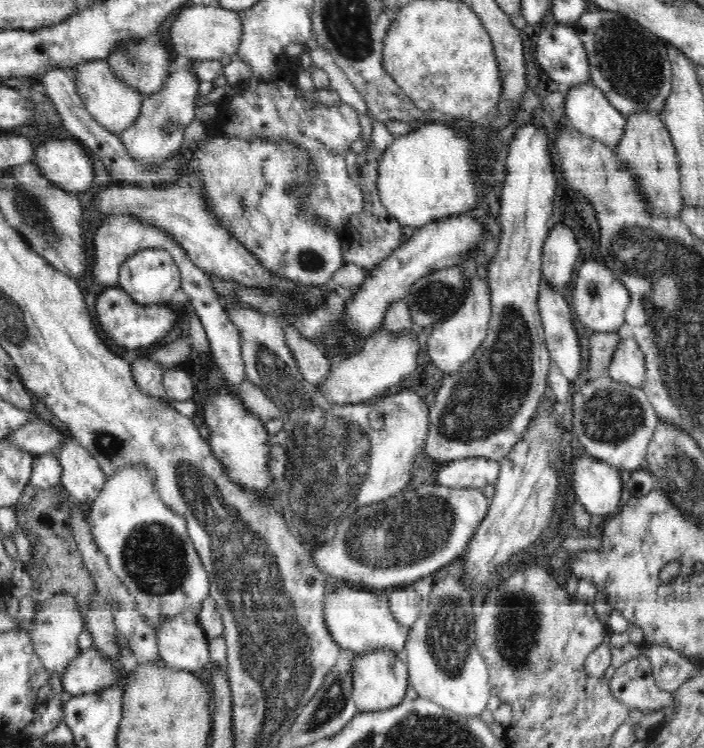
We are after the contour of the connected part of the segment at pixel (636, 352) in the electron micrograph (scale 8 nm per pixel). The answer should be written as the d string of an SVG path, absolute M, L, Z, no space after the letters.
M625 328L619 332L619 345L608 366L609 377L630 386L640 387L645 380L645 356L637 340Z

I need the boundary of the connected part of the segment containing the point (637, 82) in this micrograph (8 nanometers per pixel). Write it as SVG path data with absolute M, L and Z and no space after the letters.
M604 9L586 11L574 27L588 56L590 82L602 89L614 108L625 116L646 110L662 114L673 87L670 58L662 39L630 17Z

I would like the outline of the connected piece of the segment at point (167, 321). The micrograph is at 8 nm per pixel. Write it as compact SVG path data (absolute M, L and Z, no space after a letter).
M119 285L103 288L97 296L95 307L96 318L98 318L104 338L116 342L118 346L122 346L126 350L148 348L150 344L159 342L177 322L178 309L171 304L171 301L165 306L140 307Z

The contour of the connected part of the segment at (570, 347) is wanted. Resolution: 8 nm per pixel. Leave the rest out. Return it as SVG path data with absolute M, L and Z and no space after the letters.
M542 278L539 284L538 295L539 315L541 316L541 323L545 330L545 341L547 349L549 350L551 359L556 362L562 374L572 382L577 378L582 366L582 356L580 355L580 342L576 329L572 324L572 316L570 315L570 306L562 293L553 284Z

